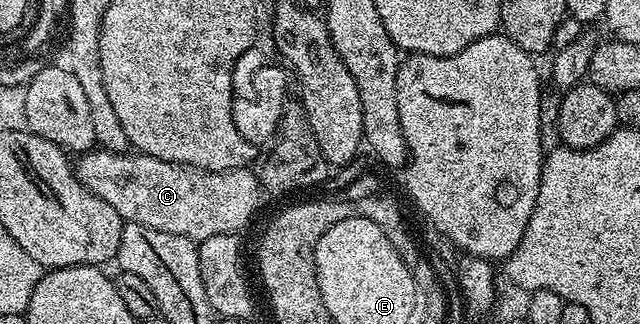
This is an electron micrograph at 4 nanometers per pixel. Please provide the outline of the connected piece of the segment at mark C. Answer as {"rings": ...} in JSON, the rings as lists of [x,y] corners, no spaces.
{"rings":[[[92,148],[76,159],[75,169],[78,180],[95,196],[107,200],[115,212],[125,222],[143,224],[147,228],[155,228],[159,232],[171,232],[175,236],[190,238],[200,244],[207,236],[220,234],[237,234],[253,218],[257,205],[261,202],[263,191],[252,169],[224,170],[195,170],[192,166],[180,166],[167,160],[159,160],[150,154],[126,152],[116,154],[110,150]]]}

